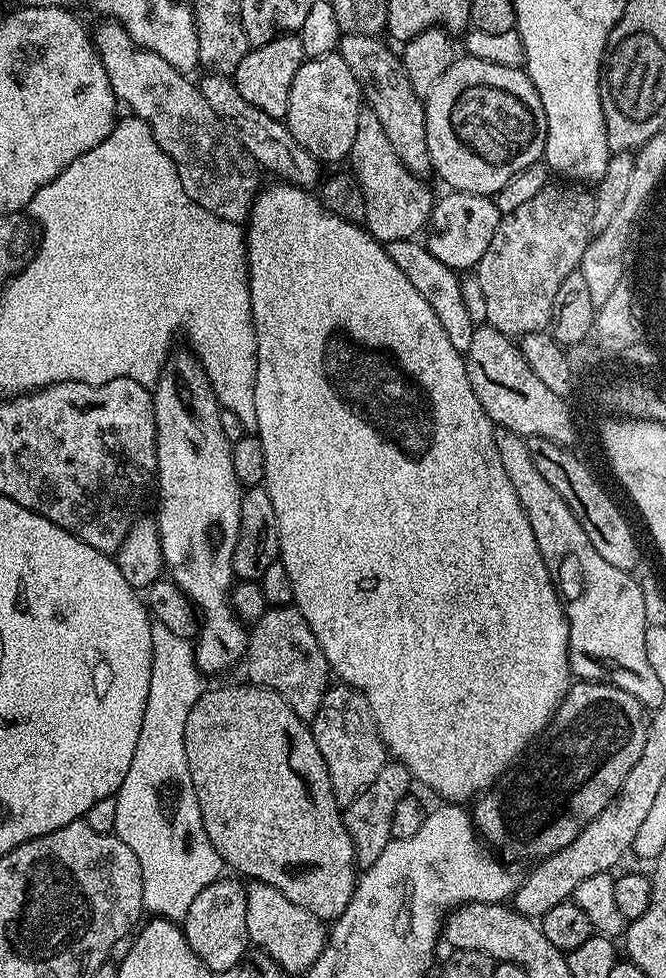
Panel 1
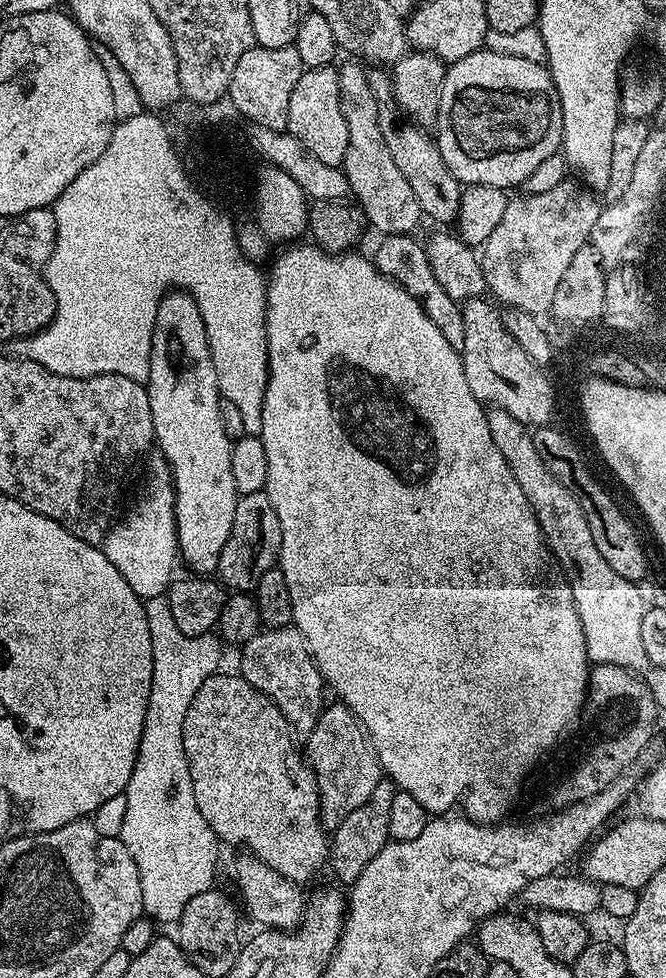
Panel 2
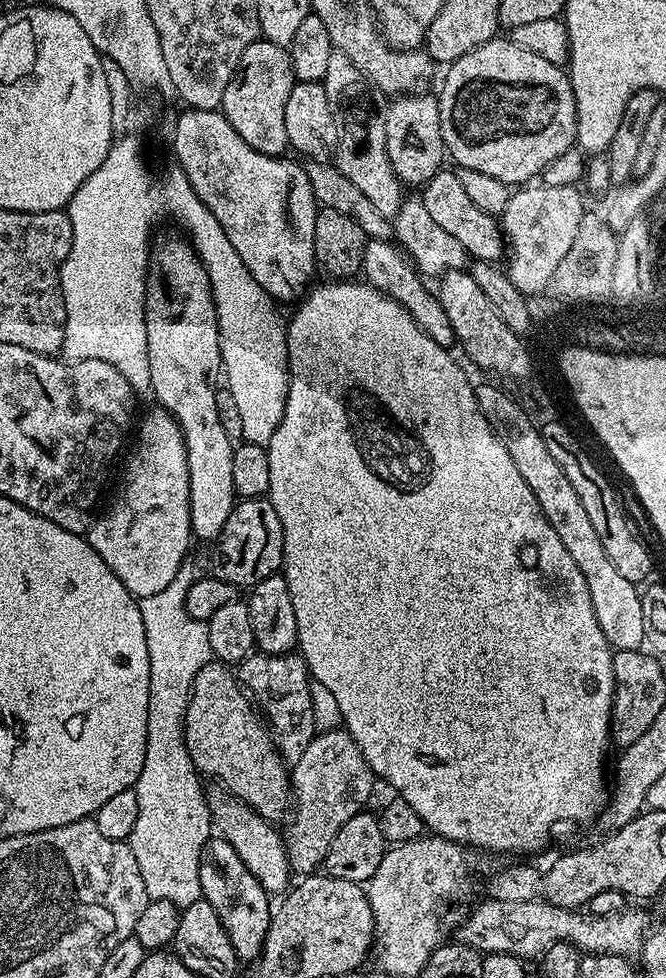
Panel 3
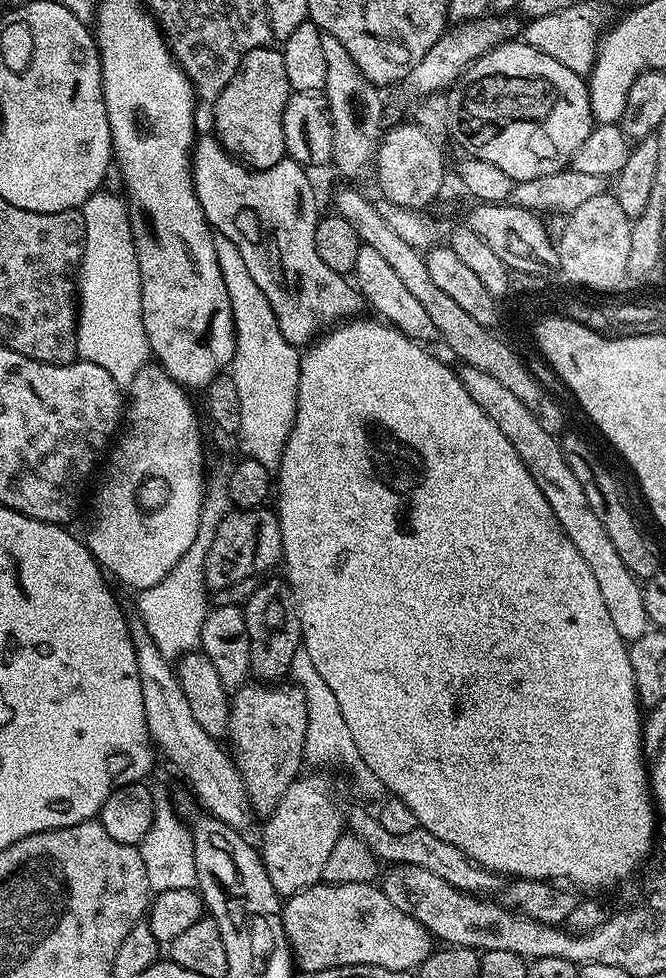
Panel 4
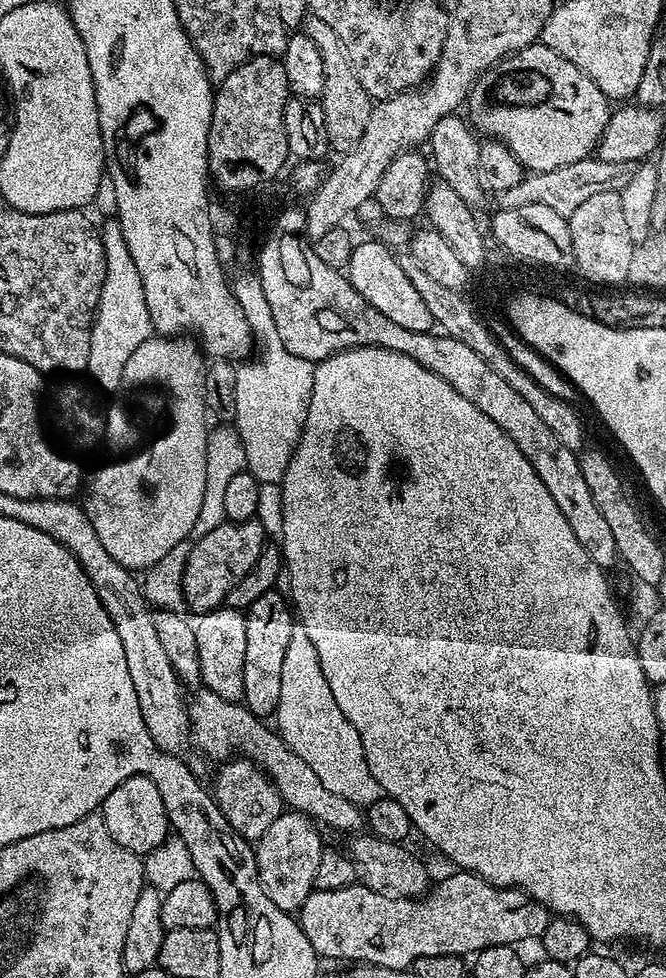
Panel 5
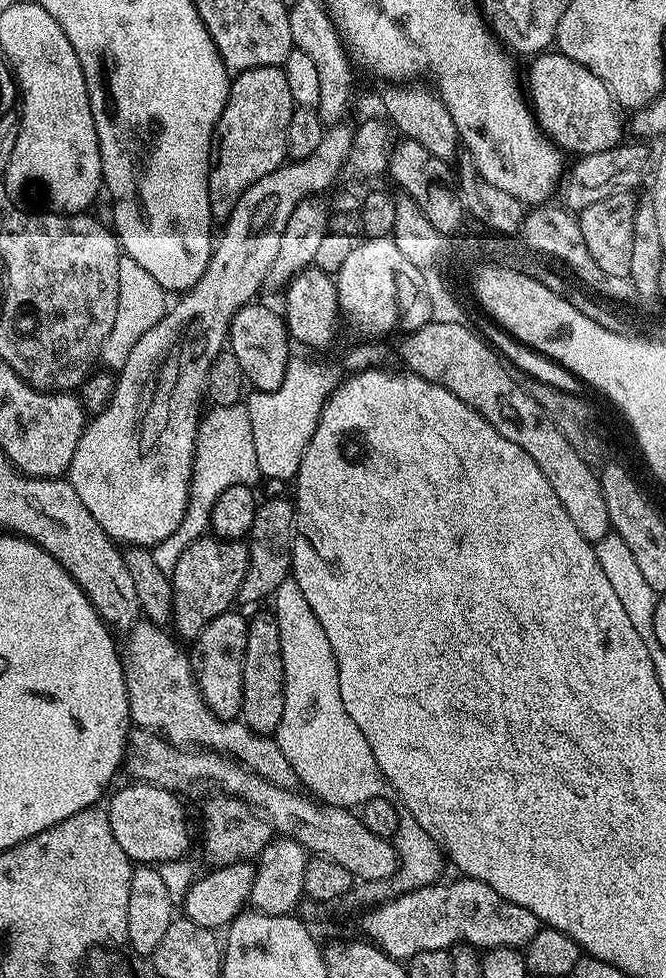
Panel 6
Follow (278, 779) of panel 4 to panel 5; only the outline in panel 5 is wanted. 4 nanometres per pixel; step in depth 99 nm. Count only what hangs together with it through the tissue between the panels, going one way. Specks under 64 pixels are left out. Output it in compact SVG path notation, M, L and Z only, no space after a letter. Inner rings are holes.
M233 758L217 768L220 769L216 772L216 788L214 787L216 804L236 835L249 842L260 840L262 834L266 834L266 829L274 823L274 818L285 811L286 805L280 797L280 791L273 786L271 778L264 770L250 760Z

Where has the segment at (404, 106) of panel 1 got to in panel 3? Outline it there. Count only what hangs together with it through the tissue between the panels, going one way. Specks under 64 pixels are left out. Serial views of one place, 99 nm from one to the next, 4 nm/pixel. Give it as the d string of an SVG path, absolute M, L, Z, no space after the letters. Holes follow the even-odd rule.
M441 170L423 185L422 201L427 213L435 219L435 224L442 226L451 237L462 244L473 261L499 261L505 255L506 241L497 217L491 212L474 206L474 202L470 202L470 197L466 195L466 190L462 190L461 177L448 171Z

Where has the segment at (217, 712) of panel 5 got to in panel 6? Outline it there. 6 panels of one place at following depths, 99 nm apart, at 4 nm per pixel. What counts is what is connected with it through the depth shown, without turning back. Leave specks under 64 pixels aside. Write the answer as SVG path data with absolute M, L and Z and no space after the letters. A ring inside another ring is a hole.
M143 618L127 629L128 649L123 649L122 659L131 723L136 728L144 728L147 732L163 736L178 748L207 750L219 752L222 756L231 756L254 774L266 778L266 782L295 789L298 779L294 766L290 766L289 759L286 754L282 754L275 739L250 730L243 719L219 720L210 710L210 706L206 706L198 690L189 653L185 649L183 652L175 644L177 641L171 635L168 637L164 631L161 625L151 624Z

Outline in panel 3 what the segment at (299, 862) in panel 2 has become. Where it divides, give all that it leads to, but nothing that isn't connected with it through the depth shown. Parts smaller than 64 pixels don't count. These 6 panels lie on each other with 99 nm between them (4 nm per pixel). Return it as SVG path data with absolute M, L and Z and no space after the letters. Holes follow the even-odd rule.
M213 658L209 664L202 666L202 670L198 670L198 675L194 677L194 686L192 687L192 693L188 695L188 709L184 715L184 741L188 747L188 753L190 758L194 762L197 772L200 773L201 777L207 778L208 776L217 785L223 786L227 791L231 792L232 795L236 796L244 804L249 804L251 808L261 816L262 819L269 822L277 822L280 820L290 808L290 772L286 767L284 760L280 757L280 752L276 749L275 739L261 713L254 707L253 701L250 699L247 691L242 687L237 673L233 671L227 664L220 663L219 660Z

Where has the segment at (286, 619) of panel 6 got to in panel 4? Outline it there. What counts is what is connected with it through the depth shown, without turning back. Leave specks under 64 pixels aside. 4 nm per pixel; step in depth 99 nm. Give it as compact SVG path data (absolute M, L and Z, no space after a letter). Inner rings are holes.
M303 650L294 654L294 662L292 663L291 679L297 688L302 690L302 694L306 700L306 742L304 743L304 758L309 765L311 764L337 764L340 768L348 771L348 776L352 779L352 788L364 800L376 800L380 802L385 799L386 789L374 774L374 770L370 770L370 766L366 766L366 762L362 762L362 758L358 754L358 746L354 742L354 738L350 738L350 730L346 726L346 718L342 718L342 710L338 706L338 698L334 698L334 693L330 691L330 686L326 686L326 682L322 678L322 674L318 674L314 662L310 662L310 654L306 654Z

